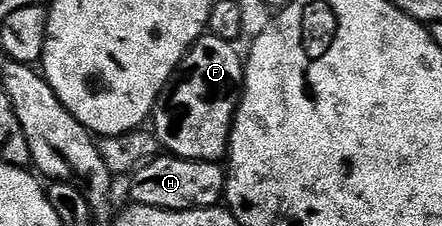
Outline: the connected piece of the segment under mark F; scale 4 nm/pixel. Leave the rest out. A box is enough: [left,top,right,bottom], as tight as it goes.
[150,33,245,163]

